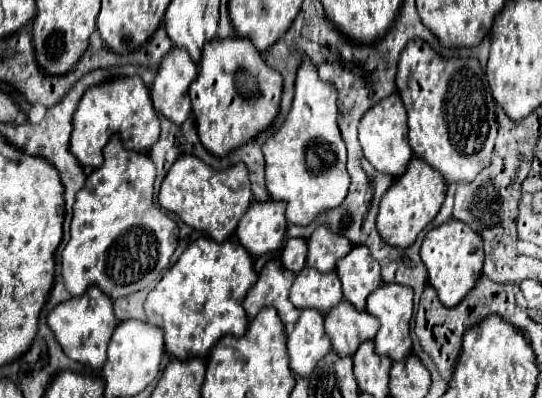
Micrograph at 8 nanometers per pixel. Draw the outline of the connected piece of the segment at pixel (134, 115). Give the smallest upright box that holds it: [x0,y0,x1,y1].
[71,76,159,168]

